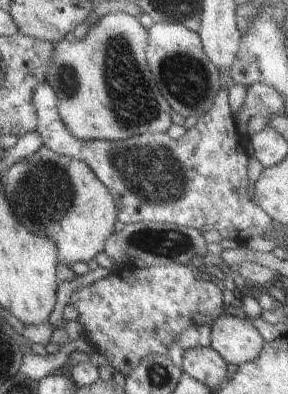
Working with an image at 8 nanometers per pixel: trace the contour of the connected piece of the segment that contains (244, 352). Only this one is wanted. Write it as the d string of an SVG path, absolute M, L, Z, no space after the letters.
M222 314L211 323L209 343L226 365L239 367L259 355L264 341L249 320Z

